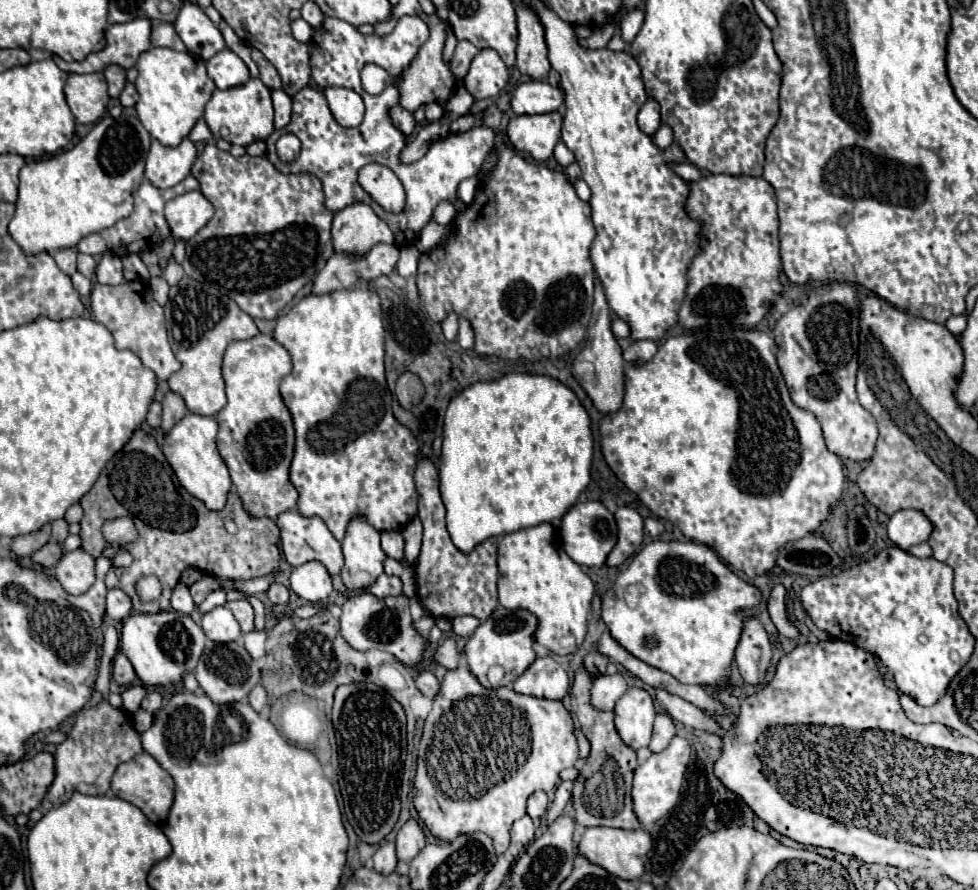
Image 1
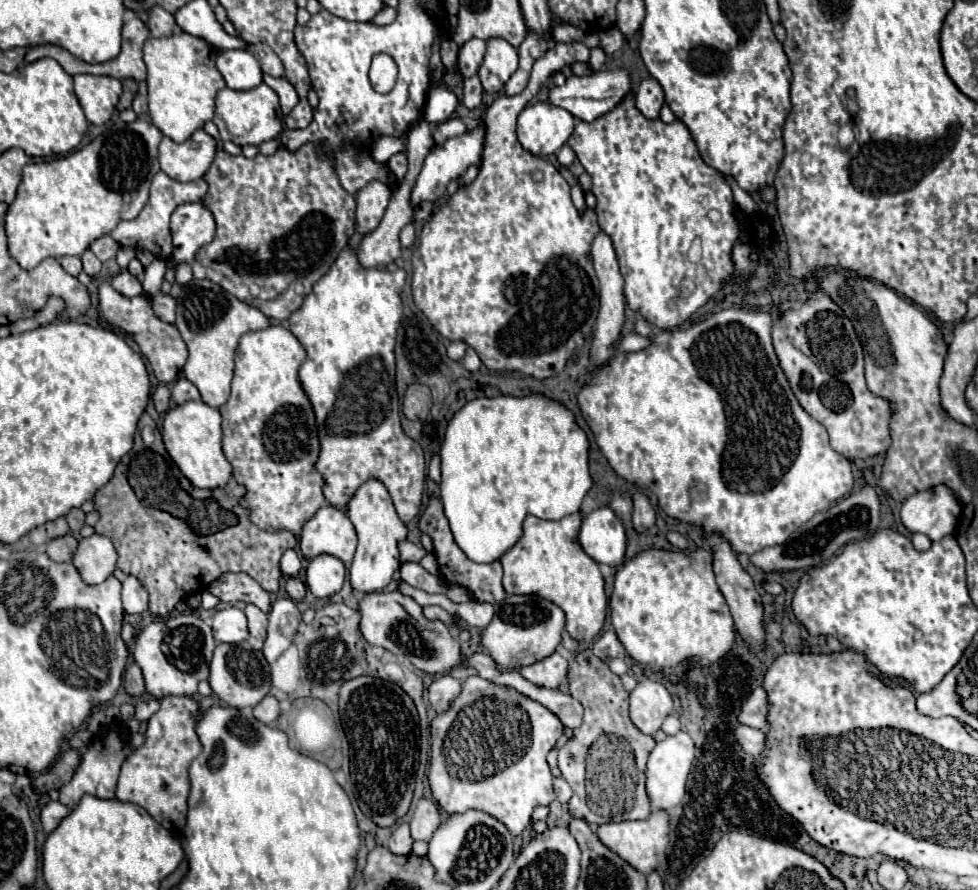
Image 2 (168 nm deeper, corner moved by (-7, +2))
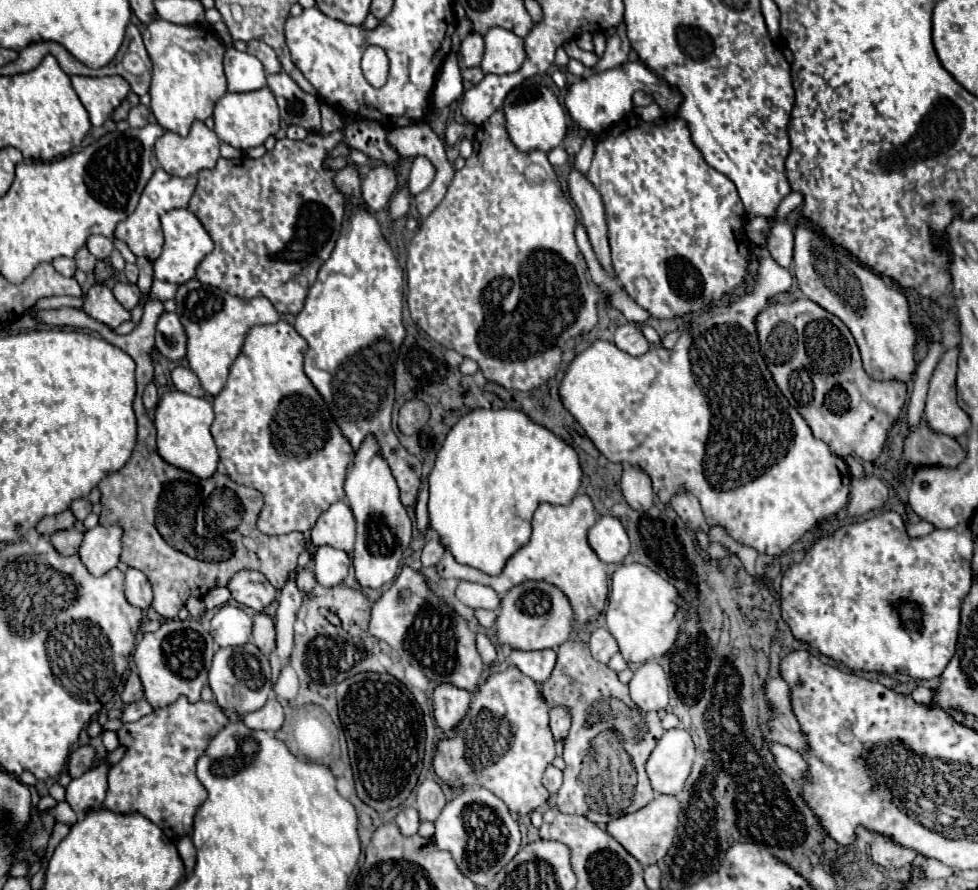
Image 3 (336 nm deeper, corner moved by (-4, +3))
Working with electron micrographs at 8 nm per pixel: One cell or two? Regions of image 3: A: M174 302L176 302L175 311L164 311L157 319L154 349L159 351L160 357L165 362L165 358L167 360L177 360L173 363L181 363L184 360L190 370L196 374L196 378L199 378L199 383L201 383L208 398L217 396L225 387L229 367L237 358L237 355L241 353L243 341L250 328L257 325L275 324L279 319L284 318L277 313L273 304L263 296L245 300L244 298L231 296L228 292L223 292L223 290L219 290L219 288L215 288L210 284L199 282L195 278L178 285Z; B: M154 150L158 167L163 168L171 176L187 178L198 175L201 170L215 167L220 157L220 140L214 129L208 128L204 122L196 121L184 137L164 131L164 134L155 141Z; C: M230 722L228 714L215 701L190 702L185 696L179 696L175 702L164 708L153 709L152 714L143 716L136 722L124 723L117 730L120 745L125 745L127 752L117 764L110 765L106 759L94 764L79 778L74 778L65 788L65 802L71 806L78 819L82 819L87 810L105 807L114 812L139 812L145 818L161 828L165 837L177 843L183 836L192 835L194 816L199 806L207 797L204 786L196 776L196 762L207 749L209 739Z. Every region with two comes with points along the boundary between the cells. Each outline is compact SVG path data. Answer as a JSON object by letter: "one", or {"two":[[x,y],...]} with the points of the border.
{"A":{"two":[[173,311],[178,316],[186,336],[184,359]]},"B":"one","C":{"two":[[111,766],[108,769],[107,788],[102,802],[103,806]]}}

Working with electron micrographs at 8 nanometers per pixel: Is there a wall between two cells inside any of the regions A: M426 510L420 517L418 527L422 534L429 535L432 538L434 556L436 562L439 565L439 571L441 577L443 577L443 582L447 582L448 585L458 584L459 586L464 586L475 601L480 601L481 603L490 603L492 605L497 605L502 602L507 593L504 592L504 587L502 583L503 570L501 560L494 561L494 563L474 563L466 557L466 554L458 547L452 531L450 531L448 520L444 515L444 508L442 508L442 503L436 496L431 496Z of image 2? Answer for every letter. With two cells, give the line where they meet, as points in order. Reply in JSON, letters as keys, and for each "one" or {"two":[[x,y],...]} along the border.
{"A":"one"}

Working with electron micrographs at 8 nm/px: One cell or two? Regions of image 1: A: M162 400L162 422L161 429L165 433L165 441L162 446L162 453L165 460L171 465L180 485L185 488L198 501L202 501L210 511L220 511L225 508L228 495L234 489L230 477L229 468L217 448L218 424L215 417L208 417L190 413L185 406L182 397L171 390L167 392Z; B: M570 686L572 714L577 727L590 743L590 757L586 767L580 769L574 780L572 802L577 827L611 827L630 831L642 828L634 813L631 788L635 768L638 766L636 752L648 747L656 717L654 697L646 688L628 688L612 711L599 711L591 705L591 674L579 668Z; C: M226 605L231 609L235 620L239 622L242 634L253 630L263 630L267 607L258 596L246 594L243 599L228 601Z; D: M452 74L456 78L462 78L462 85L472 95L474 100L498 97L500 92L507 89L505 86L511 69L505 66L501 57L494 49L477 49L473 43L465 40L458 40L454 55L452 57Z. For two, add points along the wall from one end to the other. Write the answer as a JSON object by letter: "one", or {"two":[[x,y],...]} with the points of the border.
{"A":{"two":[[188,413],[176,424],[166,436]]},"B":{"two":[[612,711],[613,725],[618,736],[636,751]]},"C":{"two":[[245,596],[253,609],[254,629]]},"D":{"two":[[480,50],[470,61],[468,69],[462,78]]}}

